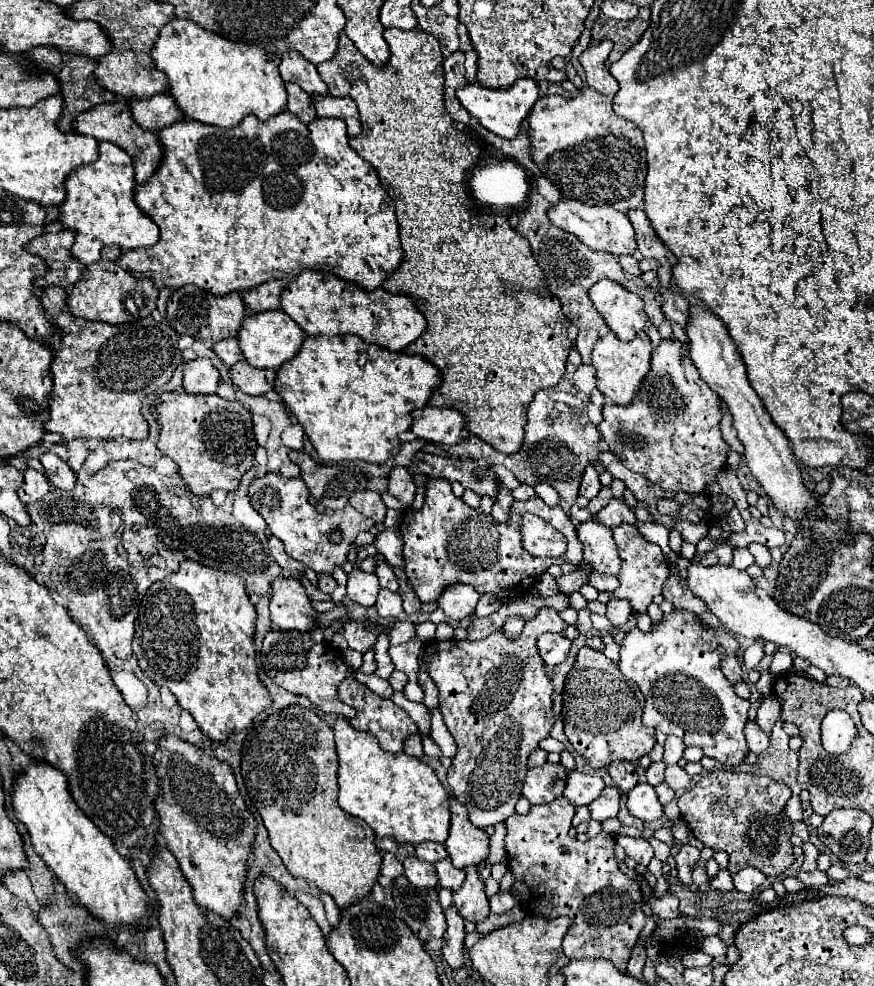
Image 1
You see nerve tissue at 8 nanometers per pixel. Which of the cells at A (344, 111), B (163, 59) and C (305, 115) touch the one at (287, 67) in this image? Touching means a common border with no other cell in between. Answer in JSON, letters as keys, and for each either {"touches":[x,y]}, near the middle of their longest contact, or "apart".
{"A":{"touches":[319,94]},"B":{"touches":[279,72]},"C":{"touches":[299,86]}}

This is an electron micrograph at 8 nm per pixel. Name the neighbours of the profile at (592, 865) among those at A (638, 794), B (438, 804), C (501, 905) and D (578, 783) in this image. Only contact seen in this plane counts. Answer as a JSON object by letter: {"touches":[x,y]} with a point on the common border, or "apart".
{"A":"apart","B":"apart","C":{"touches":[515,895]},"D":{"touches":[569,801]}}

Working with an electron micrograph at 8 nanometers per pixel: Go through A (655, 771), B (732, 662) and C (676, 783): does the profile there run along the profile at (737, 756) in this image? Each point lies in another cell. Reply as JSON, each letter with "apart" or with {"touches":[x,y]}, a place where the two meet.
{"A":"apart","B":{"touches":[722,671]},"C":"apart"}

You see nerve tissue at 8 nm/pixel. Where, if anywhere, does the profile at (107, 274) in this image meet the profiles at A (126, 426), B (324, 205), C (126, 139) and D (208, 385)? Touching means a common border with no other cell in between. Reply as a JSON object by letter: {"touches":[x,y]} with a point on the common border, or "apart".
{"A":{"touches":[86,319]},"B":{"touches":[130,273]},"C":"apart","D":"apart"}

